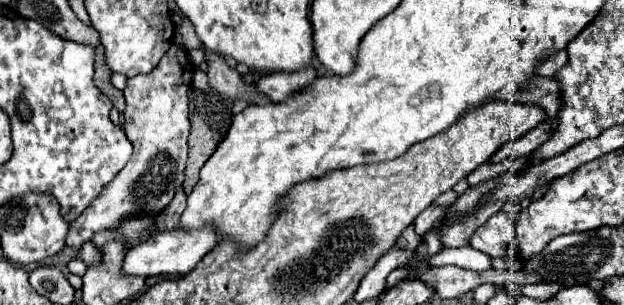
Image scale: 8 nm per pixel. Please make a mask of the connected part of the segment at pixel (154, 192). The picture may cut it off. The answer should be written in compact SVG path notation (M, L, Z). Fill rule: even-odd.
M172 44L152 74L128 78L124 88L126 110L124 110L124 132L134 146L132 158L118 172L104 194L88 206L72 224L66 236L66 246L78 248L90 242L96 232L116 230L128 218L158 216L162 208L170 204L178 186L184 182L184 168L188 156L188 92L194 76L194 64L188 52L180 44Z

